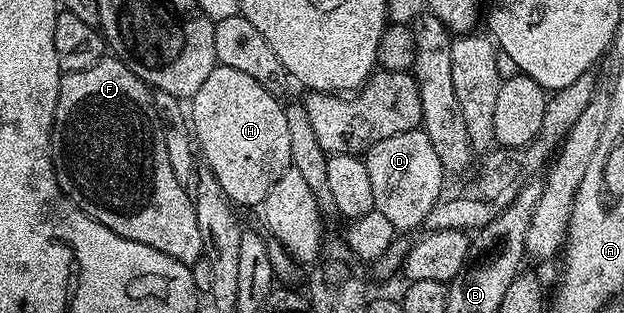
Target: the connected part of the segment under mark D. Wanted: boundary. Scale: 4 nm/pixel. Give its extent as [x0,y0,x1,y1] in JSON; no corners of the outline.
[364,129,444,232]

